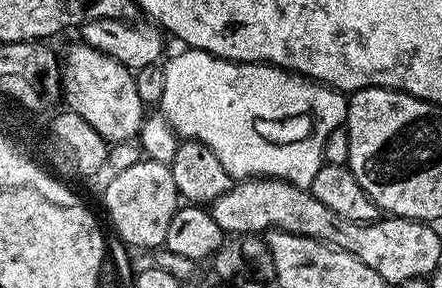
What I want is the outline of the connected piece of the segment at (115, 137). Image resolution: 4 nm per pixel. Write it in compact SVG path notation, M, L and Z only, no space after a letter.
M81 42L68 45L66 53L60 56L60 92L64 100L66 96L65 107L80 114L80 118L111 145L134 140L142 129L142 96L134 76L135 73L116 62L116 58L108 58L108 54Z

